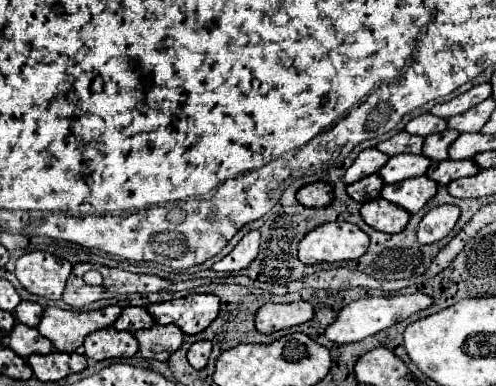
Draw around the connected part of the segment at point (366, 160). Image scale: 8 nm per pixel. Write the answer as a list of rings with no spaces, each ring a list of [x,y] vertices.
[[[367,148],[367,150],[359,152],[357,160],[353,162],[353,166],[345,172],[343,182],[345,184],[353,184],[353,182],[357,182],[357,180],[361,180],[361,178],[365,178],[369,174],[377,174],[379,168],[383,168],[387,160],[389,160],[389,156],[379,152],[377,148]]]

